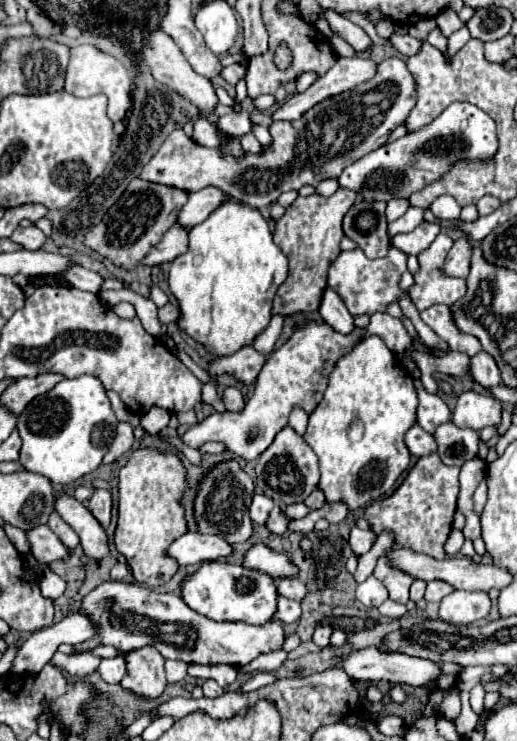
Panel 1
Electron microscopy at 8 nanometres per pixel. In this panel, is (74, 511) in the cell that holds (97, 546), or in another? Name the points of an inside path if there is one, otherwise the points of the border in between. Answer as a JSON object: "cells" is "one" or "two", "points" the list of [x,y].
{"cells":"one","points":[[89,527]]}

